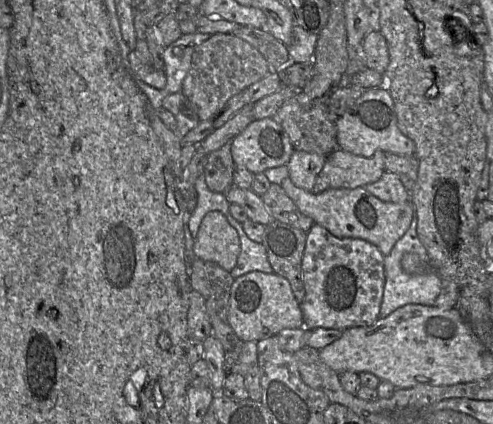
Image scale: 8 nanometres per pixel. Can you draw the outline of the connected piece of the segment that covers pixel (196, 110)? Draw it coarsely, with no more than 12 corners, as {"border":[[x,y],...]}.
{"border":[[233,34],[194,49],[182,93],[199,122],[269,74]]}

